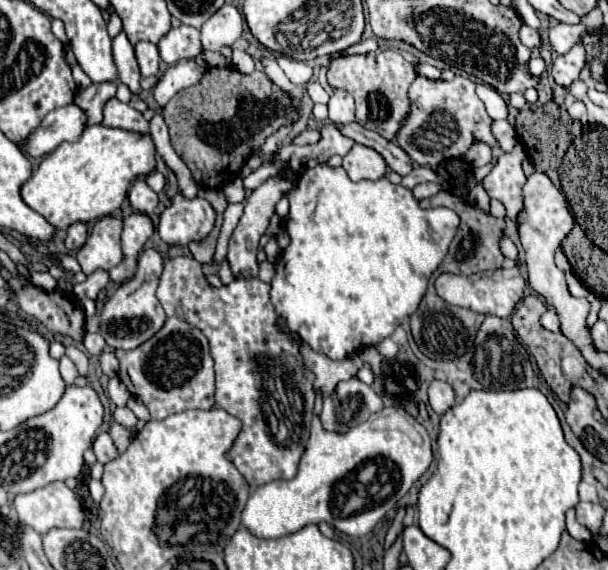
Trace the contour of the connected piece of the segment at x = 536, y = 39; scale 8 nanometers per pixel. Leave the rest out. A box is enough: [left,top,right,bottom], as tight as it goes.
[520,25,540,49]

